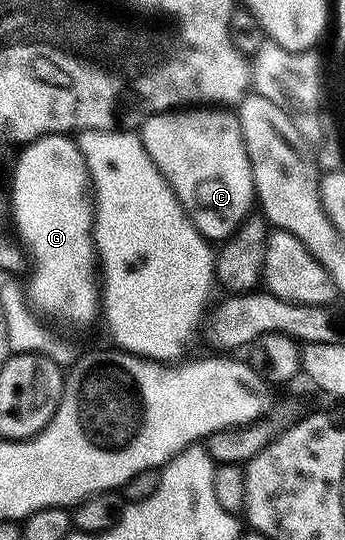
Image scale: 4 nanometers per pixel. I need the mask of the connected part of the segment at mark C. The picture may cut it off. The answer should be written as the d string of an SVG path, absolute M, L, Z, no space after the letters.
M197 105L192 109L174 109L150 115L139 128L139 134L151 161L169 183L183 210L197 227L198 232L209 241L224 241L250 214L255 203L253 174L239 129L236 114L229 109L214 109L209 105Z

